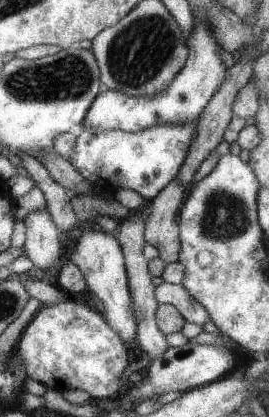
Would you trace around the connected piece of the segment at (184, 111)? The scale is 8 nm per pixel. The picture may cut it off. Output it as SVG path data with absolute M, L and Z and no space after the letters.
M196 19L196 29L192 37L187 39L191 53L187 65L176 75L176 79L168 85L168 91L152 97L130 97L121 91L103 90L93 102L91 110L81 127L92 127L96 131L124 130L125 132L140 132L148 127L174 123L184 125L192 123L201 117L211 99L219 93L228 75L228 68L222 63L220 50L224 47L216 39L216 27L208 27L208 19Z

